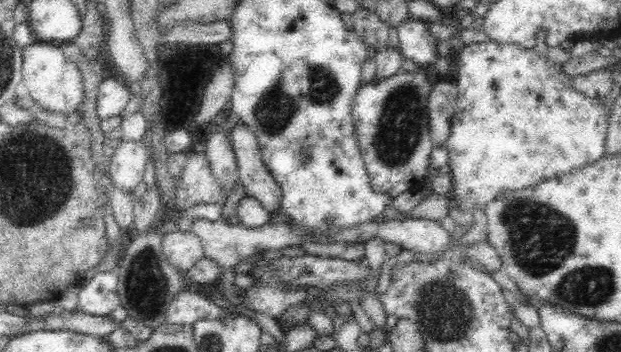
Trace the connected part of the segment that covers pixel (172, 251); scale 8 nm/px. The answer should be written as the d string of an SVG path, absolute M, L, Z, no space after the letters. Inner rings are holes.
M190 230L165 233L161 249L166 261L180 272L190 270L204 257L200 239Z

